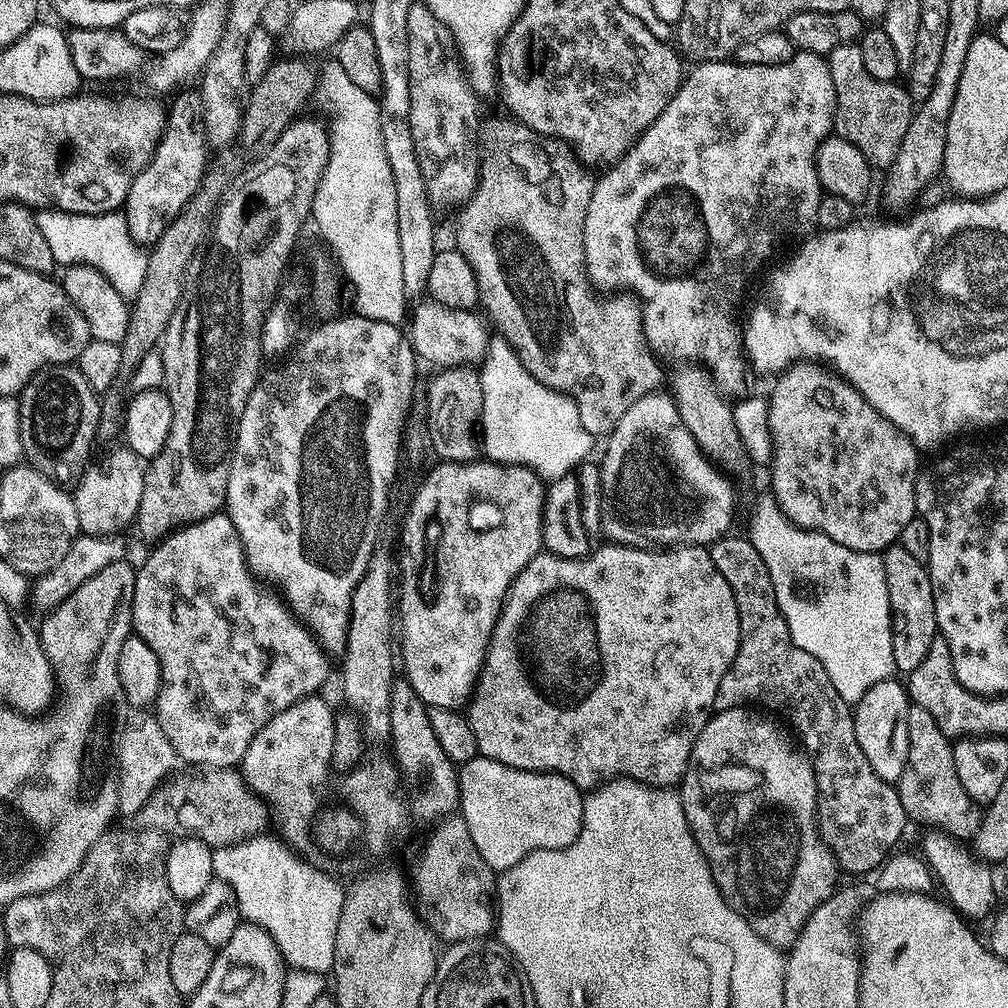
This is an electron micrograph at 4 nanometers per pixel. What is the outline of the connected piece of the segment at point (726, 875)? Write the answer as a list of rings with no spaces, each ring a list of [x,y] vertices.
[[[748,706],[722,708],[709,716],[702,734],[698,734],[698,738],[694,742],[694,750],[688,759],[688,769],[678,785],[678,791],[682,802],[682,814],[686,814],[690,834],[694,834],[694,842],[698,842],[698,850],[702,850],[702,854],[710,866],[712,877],[722,898],[726,898],[726,902],[731,908],[738,914],[742,914],[742,918],[746,918],[746,922],[754,930],[754,934],[758,934],[758,938],[770,942],[778,949],[788,950],[795,945],[796,939],[804,929],[804,924],[810,918],[810,914],[814,914],[816,907],[822,902],[826,902],[832,897],[832,893],[837,891],[836,872],[838,873],[838,865],[835,856],[832,855],[831,850],[825,846],[823,838],[820,837],[820,829],[816,826],[816,775],[812,769],[812,762],[797,747],[793,737],[787,731],[784,733],[775,724],[775,722],[777,723],[775,719],[772,721],[767,718],[772,719],[763,711],[753,710]]]

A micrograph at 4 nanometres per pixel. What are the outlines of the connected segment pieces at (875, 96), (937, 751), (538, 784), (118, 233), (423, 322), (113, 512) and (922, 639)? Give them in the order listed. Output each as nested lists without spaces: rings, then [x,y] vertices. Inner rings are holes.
[[[859,43],[843,44],[826,57],[836,95],[835,135],[854,142],[873,169],[886,170],[898,158],[914,105],[903,83],[873,78],[866,70]]]
[[[912,704],[906,714],[910,754],[906,758],[906,770],[902,770],[902,778],[898,782],[902,810],[908,815],[909,821],[917,820],[925,824],[925,829],[939,830],[955,840],[968,842],[980,829],[982,812],[973,805],[966,790],[962,790],[962,782],[958,782],[958,770],[954,770],[953,741],[949,739],[940,744],[942,730],[938,730],[938,722],[932,724],[933,720],[930,713],[917,704]]]
[[[477,754],[459,767],[460,815],[470,829],[479,854],[493,871],[516,865],[526,854],[538,849],[562,849],[578,838],[584,825],[584,792],[576,783],[556,772],[518,770],[496,759]]]
[[[45,208],[36,212],[38,230],[46,238],[46,243],[50,245],[50,251],[54,253],[57,265],[67,266],[70,264],[85,264],[94,270],[98,270],[126,298],[134,298],[138,290],[142,290],[142,281],[146,279],[146,262],[148,252],[141,245],[130,238],[130,230],[126,218],[119,211],[98,214],[97,216],[73,216],[70,212],[61,212],[58,208]]]
[[[435,302],[427,303],[418,305],[410,314],[410,339],[417,357],[421,361],[429,360],[430,363],[437,364],[435,367],[440,370],[479,365],[488,353],[489,325],[479,315],[476,317],[475,311],[454,310]]]
[[[120,446],[117,452],[112,453],[101,468],[89,467],[74,488],[80,532],[85,536],[112,538],[120,534],[127,524],[129,527],[135,521],[142,502],[145,471],[145,461],[126,446]]]
[[[900,543],[885,548],[883,553],[886,570],[886,594],[892,611],[892,649],[896,672],[907,674],[919,666],[930,650],[930,642],[938,634],[934,614],[934,590],[927,563],[913,558]]]

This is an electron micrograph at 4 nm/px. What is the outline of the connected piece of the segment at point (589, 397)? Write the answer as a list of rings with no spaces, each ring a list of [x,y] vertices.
[[[508,118],[505,124],[496,124],[488,132],[488,140],[492,143],[492,153],[485,155],[480,162],[480,175],[476,186],[476,192],[468,199],[468,203],[459,209],[460,221],[456,224],[455,251],[461,252],[470,262],[470,270],[474,270],[474,278],[478,284],[480,295],[478,304],[486,317],[487,323],[505,340],[516,352],[516,357],[526,366],[526,370],[542,386],[550,390],[568,396],[578,406],[578,418],[582,418],[582,426],[593,438],[607,437],[609,432],[614,431],[618,422],[622,422],[622,414],[638,402],[638,398],[646,398],[657,391],[656,388],[664,380],[664,372],[661,361],[650,351],[644,338],[644,322],[641,305],[630,294],[612,294],[607,298],[601,298],[594,291],[588,273],[584,271],[584,223],[586,222],[586,210],[590,206],[590,198],[596,189],[596,180],[591,176],[589,169],[582,163],[571,144],[563,140],[548,138],[543,141],[544,145],[539,148],[534,141],[534,133],[527,126],[521,124],[515,118]]]

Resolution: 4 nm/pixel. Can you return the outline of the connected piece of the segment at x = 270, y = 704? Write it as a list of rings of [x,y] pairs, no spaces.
[[[219,511],[212,516],[202,518],[185,528],[178,528],[168,533],[163,540],[155,545],[156,548],[144,560],[144,565],[136,568],[136,581],[134,582],[134,602],[132,603],[132,632],[154,650],[158,657],[158,666],[162,670],[160,689],[156,695],[154,715],[156,721],[162,726],[162,734],[174,746],[177,757],[184,760],[188,766],[203,766],[205,768],[236,768],[241,763],[250,746],[250,742],[266,726],[270,718],[274,718],[282,710],[294,706],[294,702],[319,693],[324,679],[328,676],[328,660],[316,637],[297,620],[296,615],[290,611],[279,595],[271,591],[260,592],[261,585],[248,568],[244,557],[244,547],[238,538],[238,530],[234,530],[234,522],[223,512]]]

